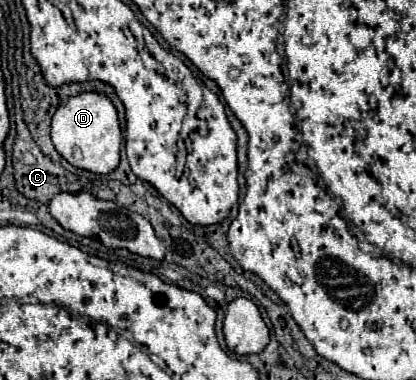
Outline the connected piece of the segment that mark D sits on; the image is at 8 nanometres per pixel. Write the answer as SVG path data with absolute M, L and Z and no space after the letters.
M81 93L79 97L71 97L61 107L55 111L53 121L51 121L51 139L57 149L57 153L69 161L77 169L85 169L97 175L105 175L117 169L119 165L119 149L121 149L121 129L119 129L119 119L113 103L101 95L101 93Z

